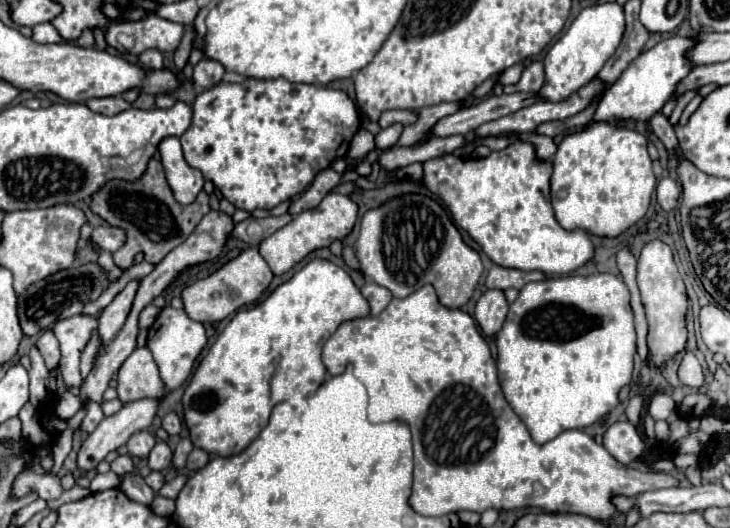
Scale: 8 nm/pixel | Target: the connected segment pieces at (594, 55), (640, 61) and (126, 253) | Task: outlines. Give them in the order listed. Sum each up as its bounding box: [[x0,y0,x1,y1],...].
[[537,2,625,102],[593,36,693,122],[89,156,209,270]]

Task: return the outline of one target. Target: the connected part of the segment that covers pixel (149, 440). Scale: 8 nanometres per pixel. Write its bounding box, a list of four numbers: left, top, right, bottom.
[127,430,155,458]

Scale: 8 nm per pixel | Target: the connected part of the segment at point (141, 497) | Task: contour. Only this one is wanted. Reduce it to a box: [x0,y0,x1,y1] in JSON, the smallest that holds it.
[121,476,153,506]

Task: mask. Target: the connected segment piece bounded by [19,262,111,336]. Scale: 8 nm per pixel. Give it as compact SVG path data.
M87 262L83 266L75 266L69 270L61 270L57 274L51 274L39 282L35 282L31 288L27 288L27 292L23 292L19 296L19 320L21 320L21 328L27 336L35 336L41 330L47 330L55 324L55 320L59 318L59 314L69 308L73 302L95 302L101 292L105 292L109 288L109 272L105 268L101 268L97 262Z

